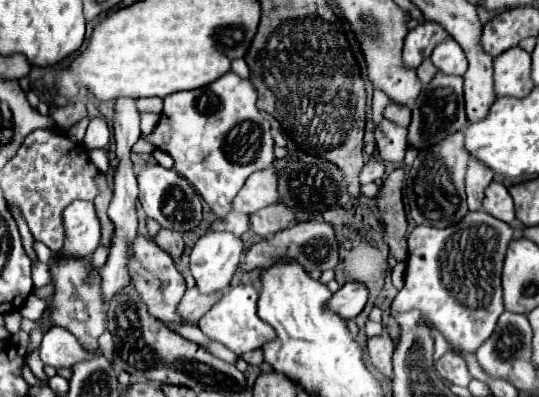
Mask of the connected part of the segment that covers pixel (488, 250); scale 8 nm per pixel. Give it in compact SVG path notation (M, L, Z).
M470 212L462 224L438 230L430 226L416 226L408 236L408 260L404 274L404 288L392 302L392 316L418 310L424 320L430 320L436 330L446 338L452 350L476 354L476 350L494 334L496 322L504 312L500 272L508 242L514 238L514 228L488 212Z

